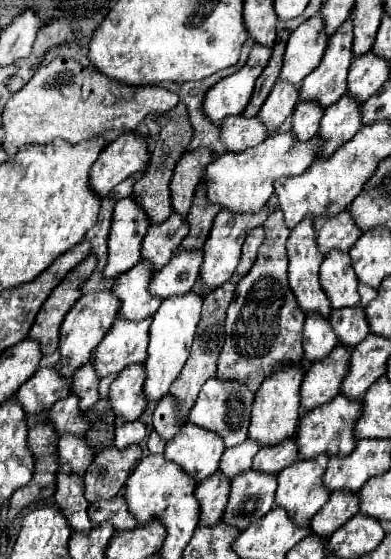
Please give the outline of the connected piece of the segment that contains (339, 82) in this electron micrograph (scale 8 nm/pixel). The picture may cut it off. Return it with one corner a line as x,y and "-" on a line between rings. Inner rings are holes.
345,20
329,38
329,46
321,64
305,76
299,96
301,100
319,100
323,108
337,102
347,92
347,72
353,60
353,22

